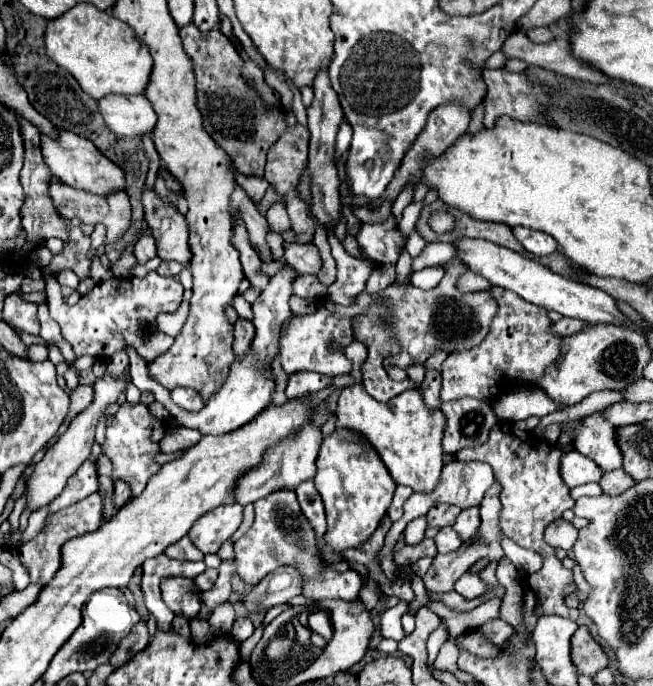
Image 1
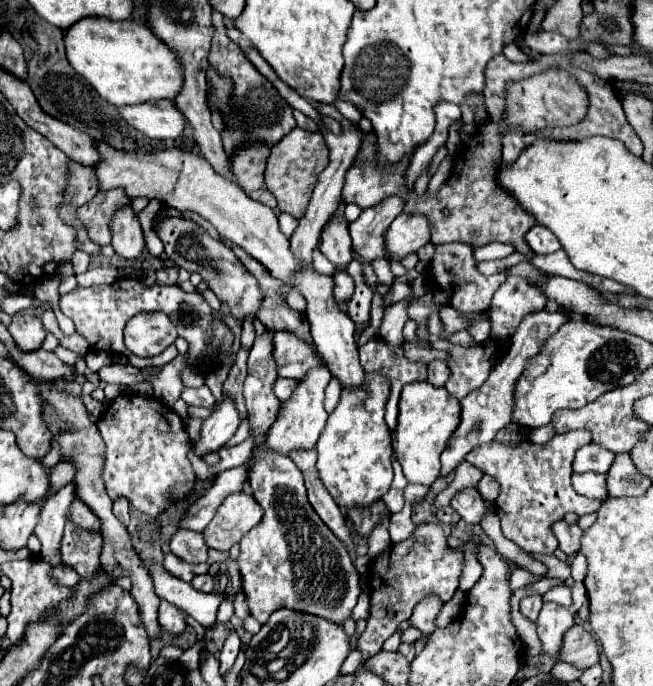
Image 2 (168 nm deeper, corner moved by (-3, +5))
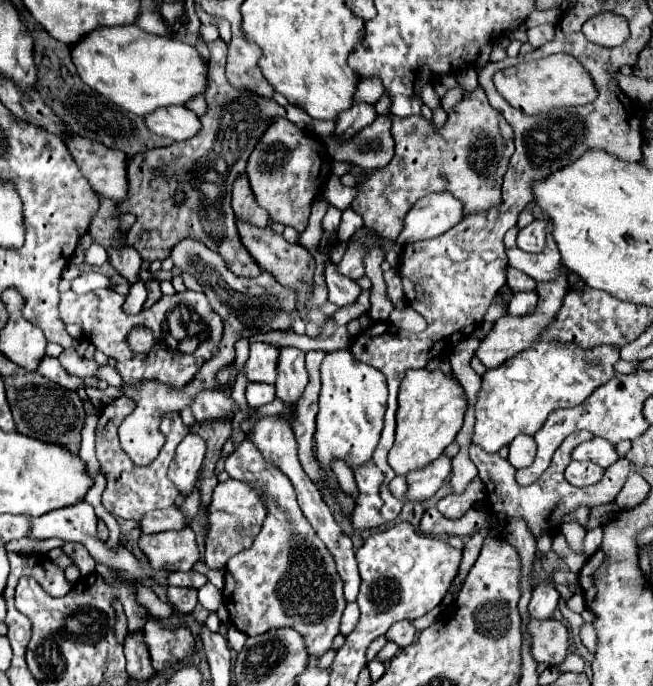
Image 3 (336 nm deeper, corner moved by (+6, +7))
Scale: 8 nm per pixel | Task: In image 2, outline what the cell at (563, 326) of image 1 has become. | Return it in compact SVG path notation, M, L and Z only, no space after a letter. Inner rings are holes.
M537 311L535 315L527 315L527 319L523 319L523 323L519 325L519 331L515 333L515 339L507 351L507 355L495 365L495 371L491 371L489 379L483 383L483 387L479 387L477 391L473 391L471 395L463 397L461 403L461 421L455 429L455 433L451 435L443 455L441 455L441 475L447 475L449 471L453 471L457 467L457 463L463 461L463 457L467 455L467 451L493 441L493 437L505 429L511 423L511 413L515 409L515 387L517 387L517 379L521 377L525 365L529 363L529 359L539 353L545 345L545 341L555 335L555 331L569 321L567 313L549 313L549 311Z

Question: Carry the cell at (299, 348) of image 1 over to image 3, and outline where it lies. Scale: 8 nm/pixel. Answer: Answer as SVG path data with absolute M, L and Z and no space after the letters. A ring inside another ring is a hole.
M250 343L250 357L244 363L246 379L252 383L274 383L278 347L268 343Z

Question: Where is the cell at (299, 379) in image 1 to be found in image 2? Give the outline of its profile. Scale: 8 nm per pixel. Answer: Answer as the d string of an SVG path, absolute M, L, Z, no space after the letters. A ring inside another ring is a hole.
M277 379L275 381L275 387L273 387L273 391L275 391L275 395L277 395L277 399L279 401L287 401L293 393L295 393L295 389L297 389L297 381L295 379Z

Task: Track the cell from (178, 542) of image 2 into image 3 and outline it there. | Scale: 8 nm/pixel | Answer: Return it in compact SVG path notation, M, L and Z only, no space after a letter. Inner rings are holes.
M190 527L142 535L138 539L138 547L146 555L152 571L190 571L200 559L196 535Z

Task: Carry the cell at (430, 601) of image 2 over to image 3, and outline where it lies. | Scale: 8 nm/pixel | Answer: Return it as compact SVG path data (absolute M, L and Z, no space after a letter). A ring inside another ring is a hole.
M398 621L398 625L392 625L392 629L386 633L388 641L394 641L400 649L408 647L414 641L414 627L410 621Z

